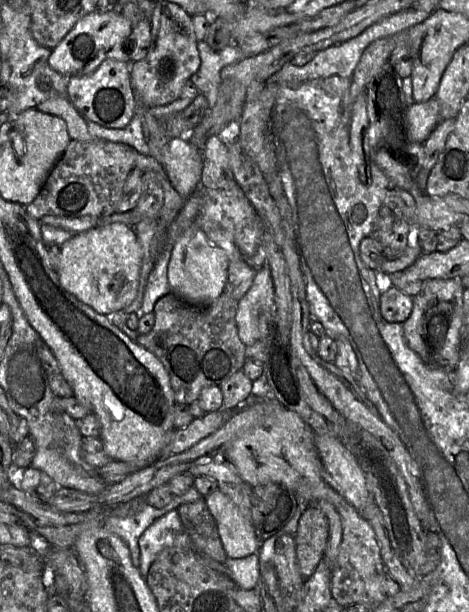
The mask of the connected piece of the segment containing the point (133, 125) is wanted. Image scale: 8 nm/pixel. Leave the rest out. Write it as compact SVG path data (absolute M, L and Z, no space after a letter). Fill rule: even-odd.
M136 115L124 128L107 128L94 122L88 122L88 131L95 137L102 140L109 140L116 143L123 143L133 147L142 155L150 155L148 145L143 135L144 115Z

